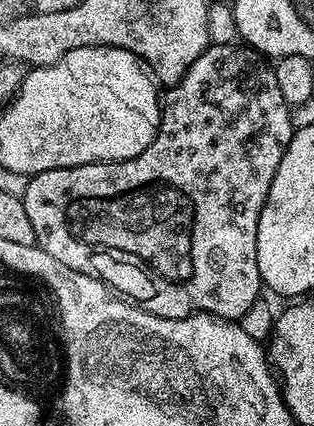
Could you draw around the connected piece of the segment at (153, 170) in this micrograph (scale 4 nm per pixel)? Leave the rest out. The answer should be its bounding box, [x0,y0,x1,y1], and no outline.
[21,42,292,322]

